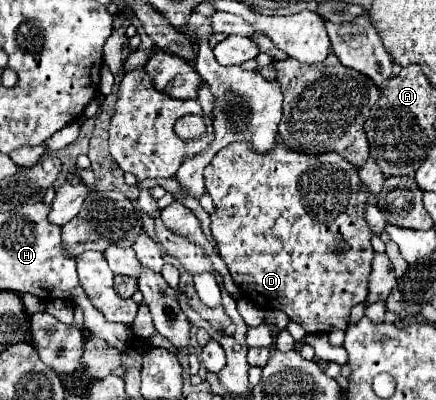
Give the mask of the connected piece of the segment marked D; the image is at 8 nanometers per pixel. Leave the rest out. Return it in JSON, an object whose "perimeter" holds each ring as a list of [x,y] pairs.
{"perimeter":[[[231,143],[225,151],[219,151],[215,155],[213,163],[205,167],[205,189],[213,199],[215,211],[211,213],[211,233],[217,243],[219,255],[229,267],[229,273],[233,281],[239,285],[239,289],[245,293],[249,301],[259,305],[261,309],[279,309],[283,311],[291,321],[303,325],[307,333],[329,333],[333,329],[345,329],[349,323],[349,313],[355,305],[365,303],[367,297],[367,279],[371,271],[373,261],[373,247],[371,247],[371,229],[365,221],[365,207],[369,201],[367,187],[361,185],[361,179],[357,175],[357,167],[353,167],[349,161],[345,161],[337,153],[323,153],[323,155],[307,155],[299,151],[291,151],[285,143],[275,143],[267,153],[257,153],[247,143]]]}

